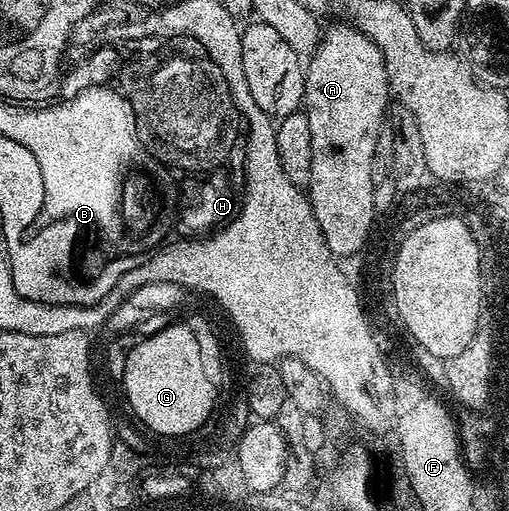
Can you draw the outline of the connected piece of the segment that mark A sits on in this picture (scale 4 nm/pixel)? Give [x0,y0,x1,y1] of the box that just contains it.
[303,23,392,253]

